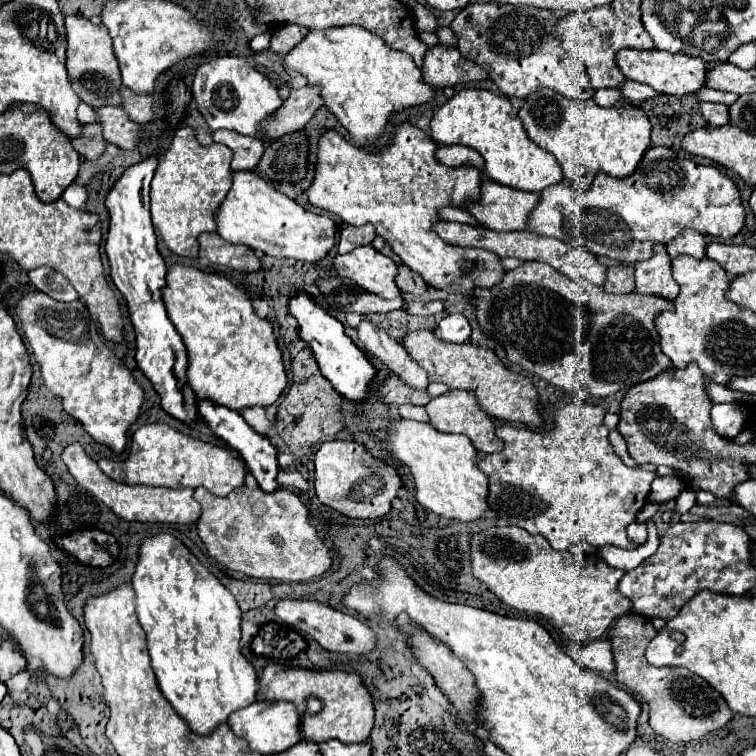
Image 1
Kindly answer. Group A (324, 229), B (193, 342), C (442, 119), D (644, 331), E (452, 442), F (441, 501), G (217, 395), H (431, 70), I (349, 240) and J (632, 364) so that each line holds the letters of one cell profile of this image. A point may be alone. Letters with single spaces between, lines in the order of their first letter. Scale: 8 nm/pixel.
A
B G
C
D J
E F
H
I

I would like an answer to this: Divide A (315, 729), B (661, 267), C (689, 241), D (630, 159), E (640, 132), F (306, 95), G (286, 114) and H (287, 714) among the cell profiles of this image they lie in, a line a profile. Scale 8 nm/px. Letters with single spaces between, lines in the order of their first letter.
A
B
C
D E
F G
H

